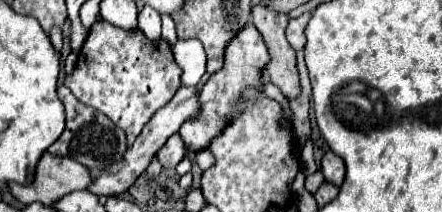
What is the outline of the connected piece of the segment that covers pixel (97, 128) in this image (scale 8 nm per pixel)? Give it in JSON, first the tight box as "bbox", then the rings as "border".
{"bbox":[47,85,127,173],"border":[[[61,85],[57,89],[59,93],[59,99],[63,101],[65,105],[65,113],[67,113],[67,127],[65,131],[61,133],[61,137],[47,149],[49,153],[53,155],[69,155],[73,157],[75,161],[83,163],[85,167],[89,167],[91,173],[97,173],[97,171],[103,171],[105,167],[111,167],[113,163],[121,161],[125,151],[127,151],[127,139],[125,139],[125,133],[105,115],[101,115],[101,111],[89,107],[89,105],[83,105],[81,101],[75,99],[75,95],[69,91],[69,87]]]}

